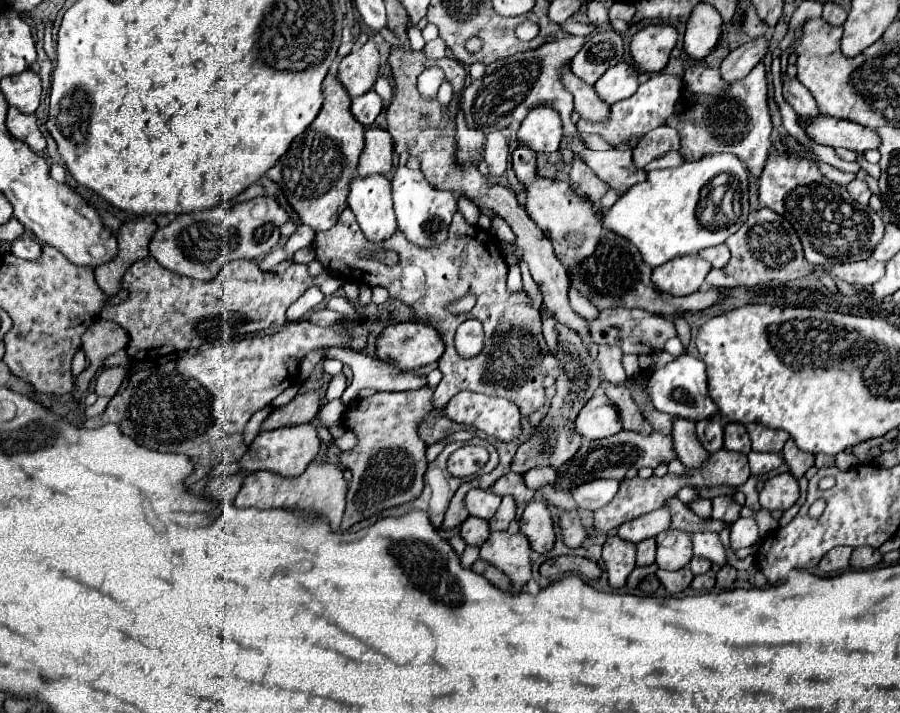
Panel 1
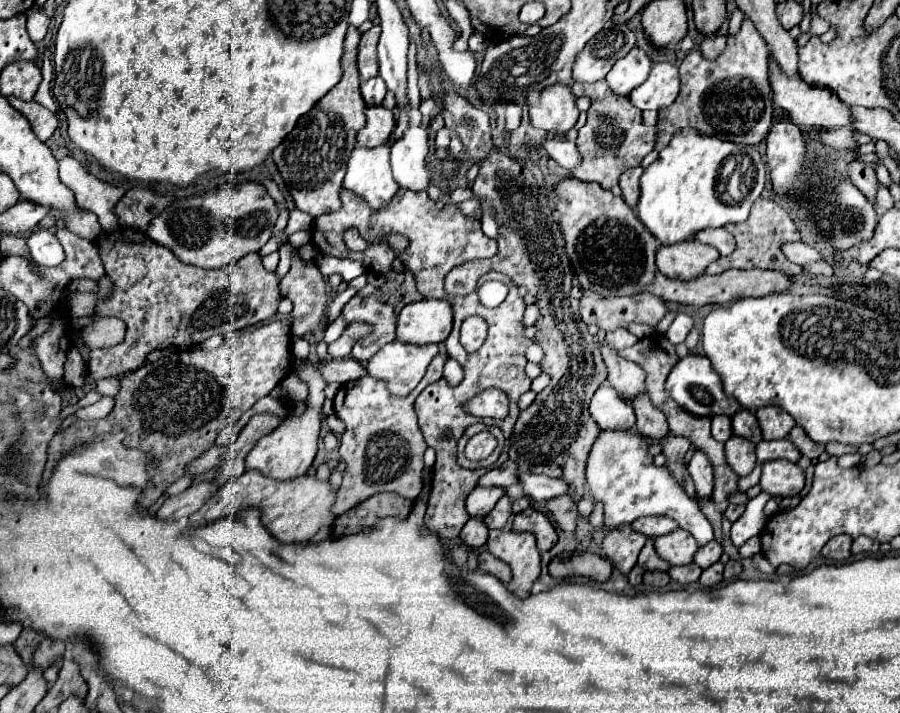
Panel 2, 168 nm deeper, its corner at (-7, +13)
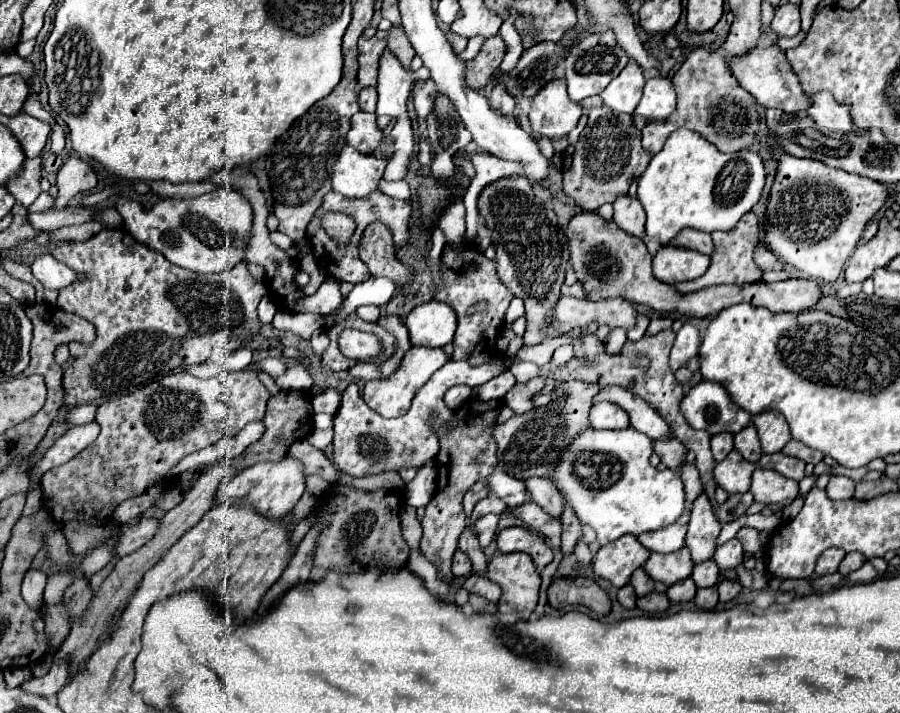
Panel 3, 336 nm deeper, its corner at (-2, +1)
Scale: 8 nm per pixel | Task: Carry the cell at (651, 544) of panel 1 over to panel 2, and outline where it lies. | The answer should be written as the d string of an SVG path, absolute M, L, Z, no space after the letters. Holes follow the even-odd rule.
M647 538L647 544L643 546L643 550L639 554L639 566L643 566L645 570L669 570L669 562L665 562L663 558L657 556L653 538Z

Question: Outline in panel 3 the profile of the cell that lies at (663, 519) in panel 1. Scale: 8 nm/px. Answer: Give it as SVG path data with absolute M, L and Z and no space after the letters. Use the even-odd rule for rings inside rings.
M686 510L672 526L664 530L654 530L654 532L644 532L638 536L638 540L650 550L650 552L660 552L660 554L670 554L676 552L684 546L686 538L686 528L688 528L688 518L690 510Z

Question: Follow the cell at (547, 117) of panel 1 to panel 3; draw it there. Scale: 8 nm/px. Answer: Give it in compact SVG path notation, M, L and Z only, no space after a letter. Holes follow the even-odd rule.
M564 80L548 82L534 98L530 108L530 124L536 136L562 138L580 120L580 104L572 102Z

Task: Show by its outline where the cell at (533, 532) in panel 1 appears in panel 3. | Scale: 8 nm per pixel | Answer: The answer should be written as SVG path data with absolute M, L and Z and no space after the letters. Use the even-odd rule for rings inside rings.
M504 528L498 534L496 544L502 554L526 552L536 566L546 566L552 562L552 550L544 544L544 538L526 528Z

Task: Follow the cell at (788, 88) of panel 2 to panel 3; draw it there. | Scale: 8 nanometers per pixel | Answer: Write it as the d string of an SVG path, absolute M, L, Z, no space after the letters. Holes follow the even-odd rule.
M774 44L774 46L766 46L766 48L752 48L746 54L740 56L732 56L728 58L728 66L734 74L734 78L740 82L740 86L744 90L748 90L756 102L764 108L780 108L786 114L798 114L804 112L808 108L808 96L802 92L800 82L796 78L796 74L792 74L792 68L784 56L784 52Z

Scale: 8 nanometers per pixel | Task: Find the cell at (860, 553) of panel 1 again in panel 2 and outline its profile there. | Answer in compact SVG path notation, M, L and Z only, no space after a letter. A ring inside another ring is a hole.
M859 536L853 540L853 546L851 546L851 552L853 554L859 554L859 552L877 552L879 550L879 542L877 540L871 540L869 536Z

